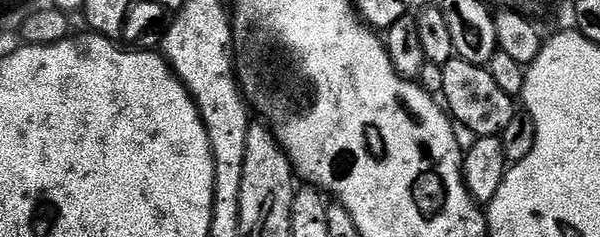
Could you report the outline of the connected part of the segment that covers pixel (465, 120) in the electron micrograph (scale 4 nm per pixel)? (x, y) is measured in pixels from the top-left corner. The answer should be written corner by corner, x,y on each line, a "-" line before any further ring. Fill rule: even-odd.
458,56
450,58
443,65
441,88
443,89
441,98
445,103
446,113
455,122
465,124
465,128
469,128
469,132
473,132
476,138
494,138
502,135
509,120
513,120
513,116
517,113
516,99
510,98
495,83
486,66
469,64
469,60

